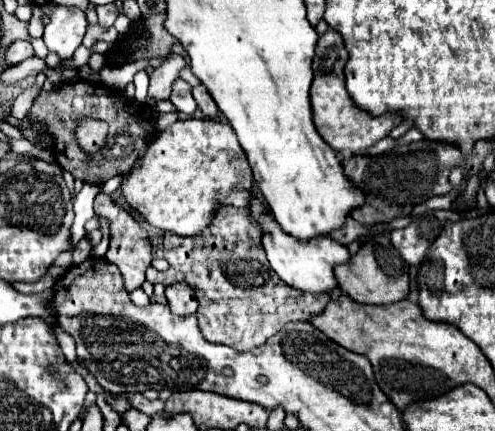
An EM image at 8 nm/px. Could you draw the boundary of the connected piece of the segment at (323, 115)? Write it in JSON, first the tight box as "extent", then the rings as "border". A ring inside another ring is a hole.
{"extent":[311,30,401,154],"border":[[[327,30],[319,42],[317,42],[317,50],[315,50],[315,60],[313,60],[313,86],[311,86],[311,108],[313,108],[313,122],[317,132],[321,134],[321,138],[337,152],[341,150],[349,150],[351,154],[359,154],[363,150],[367,150],[369,146],[377,144],[381,138],[385,138],[395,126],[401,124],[401,116],[399,114],[385,114],[385,116],[369,116],[367,112],[359,110],[347,88],[345,88],[345,62],[349,60],[349,52],[345,50],[343,38],[341,34],[337,34],[335,30]]]}

